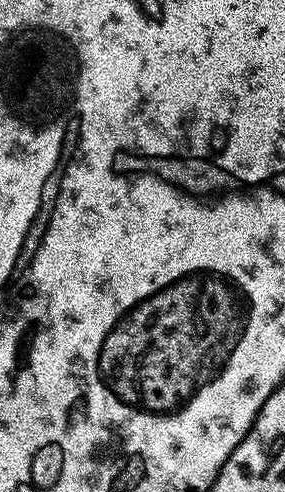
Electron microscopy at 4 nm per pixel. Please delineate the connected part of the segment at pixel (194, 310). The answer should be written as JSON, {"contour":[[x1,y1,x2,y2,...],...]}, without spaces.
{"contour":[[210,266,179,272,178,278,167,280,160,288,148,290,147,296,139,296,137,302,126,304,123,312,109,322,107,333,92,354,99,388,132,414,175,420,203,396,203,388,215,388,227,376,227,324,251,324,251,320,255,320,255,300,251,300,251,292,239,284,232,272,219,272]]}

